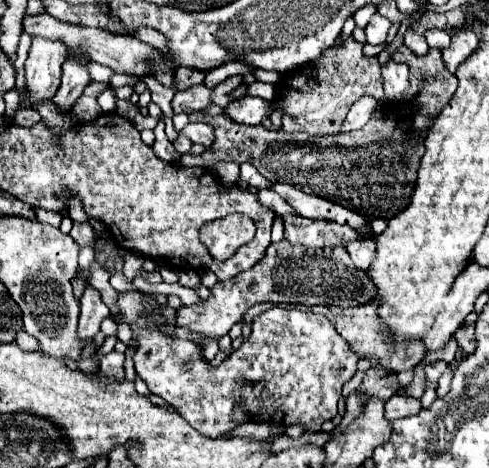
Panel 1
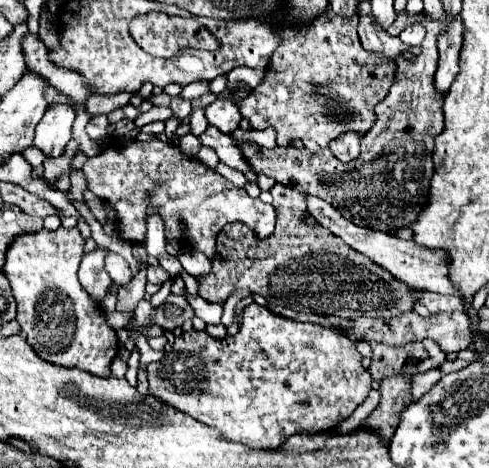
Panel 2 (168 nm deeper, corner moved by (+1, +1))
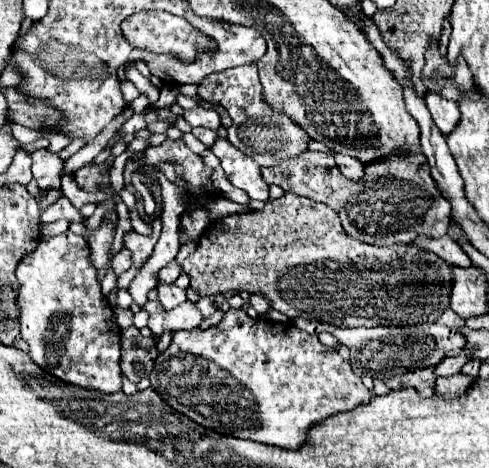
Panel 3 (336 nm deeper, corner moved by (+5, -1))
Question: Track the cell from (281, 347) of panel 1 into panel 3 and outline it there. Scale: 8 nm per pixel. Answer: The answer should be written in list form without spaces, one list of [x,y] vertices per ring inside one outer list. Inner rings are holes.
[[[229,310],[225,312],[223,320],[207,330],[195,328],[191,332],[179,332],[179,360],[175,352],[165,352],[155,360],[155,368],[153,368],[153,376],[149,378],[153,390],[157,390],[157,394],[171,406],[175,408],[179,414],[185,414],[189,420],[217,432],[217,434],[225,434],[225,436],[233,436],[233,438],[245,438],[245,440],[255,440],[255,442],[263,442],[263,444],[271,444],[271,446],[279,446],[279,448],[289,448],[289,450],[297,450],[307,442],[307,434],[309,428],[315,424],[321,424],[325,418],[339,414],[339,412],[349,412],[361,404],[367,404],[371,400],[371,392],[365,388],[365,384],[361,382],[361,378],[351,370],[349,362],[343,360],[333,348],[323,346],[319,342],[317,336],[311,336],[303,330],[299,330],[297,326],[293,326],[291,322],[269,322],[269,320],[253,320],[247,316],[247,312],[243,310]]]

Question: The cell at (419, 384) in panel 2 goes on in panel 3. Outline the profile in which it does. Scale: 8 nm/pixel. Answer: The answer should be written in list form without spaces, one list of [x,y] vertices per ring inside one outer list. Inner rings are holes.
[[[471,348],[469,350],[461,350],[459,356],[455,358],[445,358],[443,362],[437,364],[437,376],[451,376],[451,374],[459,374],[461,368],[471,360]]]

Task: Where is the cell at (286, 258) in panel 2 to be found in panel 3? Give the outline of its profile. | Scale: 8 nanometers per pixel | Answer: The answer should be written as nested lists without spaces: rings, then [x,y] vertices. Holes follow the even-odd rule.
[[[287,192],[279,200],[271,200],[269,204],[263,206],[259,212],[249,212],[245,216],[237,216],[237,222],[233,222],[233,232],[217,232],[215,238],[211,238],[213,232],[207,236],[207,232],[199,238],[197,250],[185,258],[183,270],[191,276],[191,286],[201,294],[201,296],[213,296],[221,294],[227,290],[245,290],[249,294],[259,294],[263,296],[273,310],[285,314],[287,318],[307,318],[307,320],[317,320],[325,324],[335,324],[335,326],[415,326],[423,322],[437,322],[441,314],[449,308],[449,294],[451,294],[451,282],[453,282],[453,264],[445,262],[437,254],[417,246],[417,244],[397,244],[397,246],[369,246],[363,242],[353,240],[351,236],[345,234],[337,212],[327,208],[325,204],[317,204],[311,200],[305,200],[303,196],[293,196]]]

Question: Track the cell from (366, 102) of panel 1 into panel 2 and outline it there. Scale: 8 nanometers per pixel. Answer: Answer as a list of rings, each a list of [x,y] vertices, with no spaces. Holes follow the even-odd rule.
[[[343,132],[341,138],[337,136],[331,144],[329,150],[341,160],[341,162],[349,162],[353,156],[357,156],[359,152],[359,134],[355,132]]]

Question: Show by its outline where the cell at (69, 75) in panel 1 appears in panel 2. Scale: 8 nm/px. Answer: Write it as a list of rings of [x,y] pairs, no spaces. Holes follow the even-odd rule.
[[[53,104],[41,118],[35,130],[33,144],[49,156],[61,156],[67,142],[71,140],[71,126],[75,110],[69,104]]]

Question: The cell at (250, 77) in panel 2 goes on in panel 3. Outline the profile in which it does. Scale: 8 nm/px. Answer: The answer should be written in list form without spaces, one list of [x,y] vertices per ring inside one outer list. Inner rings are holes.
[[[255,63],[205,76],[205,80],[201,80],[199,84],[199,98],[213,102],[213,104],[221,104],[227,110],[227,114],[233,120],[233,124],[227,128],[229,132],[227,140],[237,150],[251,156],[261,168],[281,164],[283,160],[297,158],[299,154],[309,150],[311,136],[297,122],[293,122],[287,114],[273,110],[271,106],[263,102],[263,86],[261,86]]]

